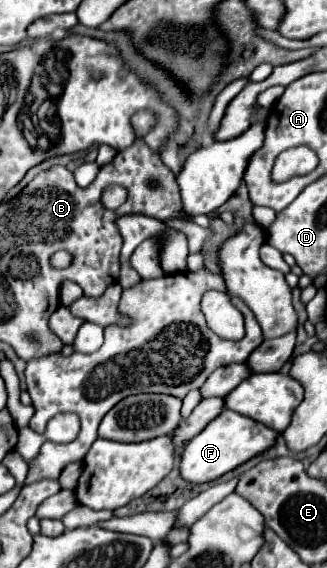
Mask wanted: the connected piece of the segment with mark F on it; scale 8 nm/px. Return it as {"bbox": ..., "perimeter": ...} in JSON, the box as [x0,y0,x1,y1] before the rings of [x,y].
{"bbox":[180,409,282,483],"perimeter":[[[224,409],[204,431],[200,431],[188,443],[184,455],[180,457],[180,473],[190,483],[214,481],[214,479],[234,471],[242,463],[250,461],[252,457],[272,449],[280,435],[282,433],[276,429],[260,425],[258,421],[248,421],[248,417],[242,417],[240,413],[232,413],[230,409]]]}

